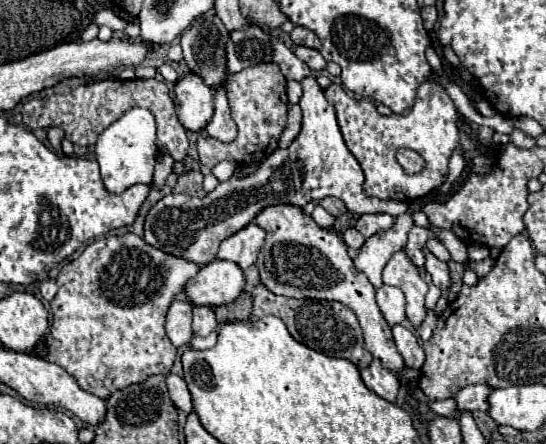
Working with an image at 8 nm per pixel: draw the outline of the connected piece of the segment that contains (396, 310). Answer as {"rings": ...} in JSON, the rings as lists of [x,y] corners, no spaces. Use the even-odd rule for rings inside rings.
{"rings":[[[383,285],[377,289],[377,305],[389,325],[403,323],[405,319],[405,295],[397,287]]]}

